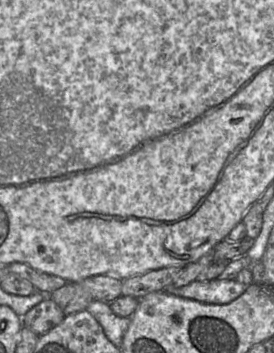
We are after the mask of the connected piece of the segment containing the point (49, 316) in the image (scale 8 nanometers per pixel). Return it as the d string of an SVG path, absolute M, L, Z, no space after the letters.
M45 297L22 317L22 324L41 336L59 325L64 318L62 309L50 297Z

